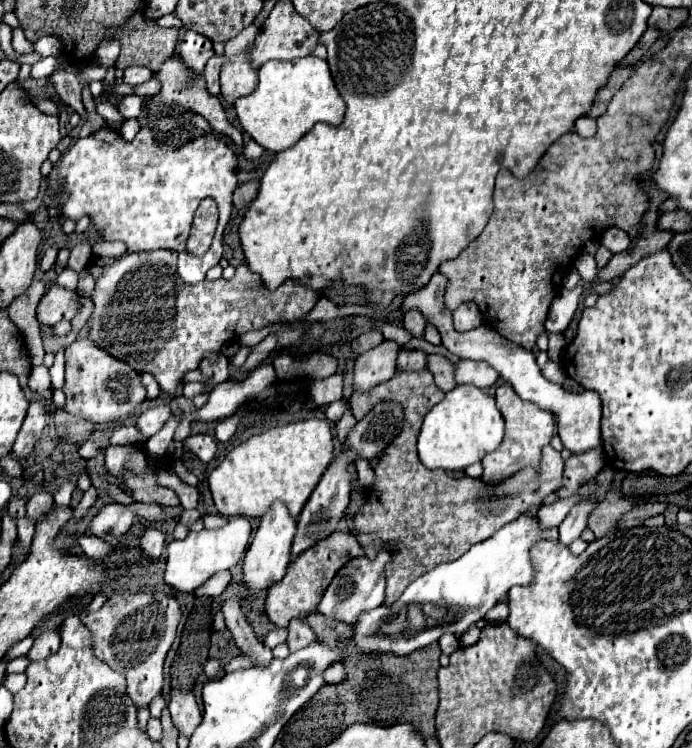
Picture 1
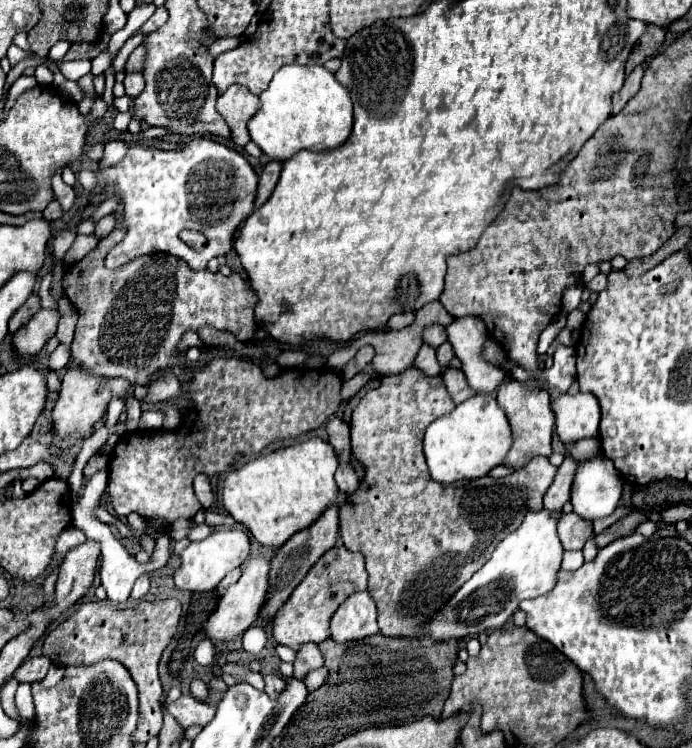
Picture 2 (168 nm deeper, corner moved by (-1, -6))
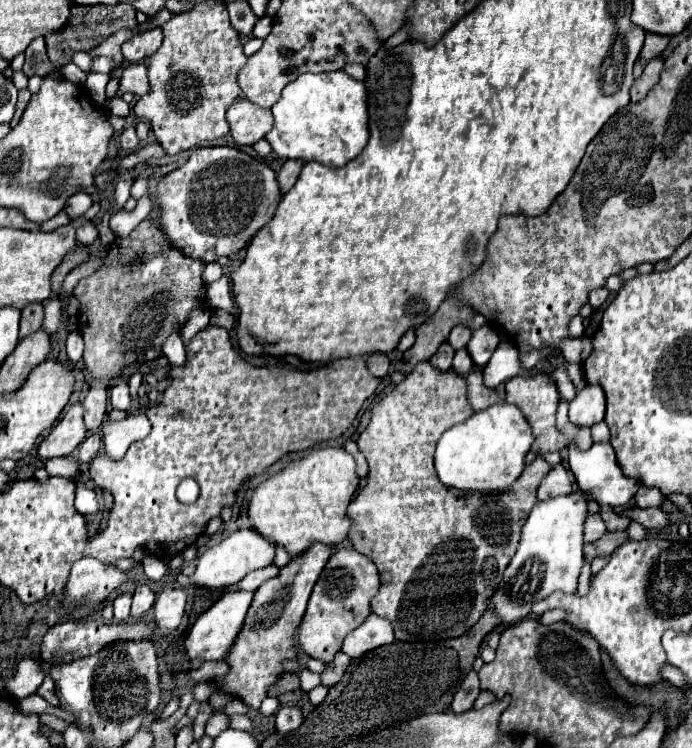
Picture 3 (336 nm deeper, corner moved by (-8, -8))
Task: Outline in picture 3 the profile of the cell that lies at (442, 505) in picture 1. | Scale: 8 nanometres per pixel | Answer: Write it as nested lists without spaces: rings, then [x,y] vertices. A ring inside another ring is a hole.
[[[420,362],[386,398],[374,404],[370,424],[358,438],[358,448],[366,456],[370,472],[366,486],[348,506],[348,518],[354,524],[348,538],[360,554],[376,564],[378,572],[390,574],[390,582],[384,582],[372,598],[372,612],[390,620],[396,640],[402,642],[458,638],[480,620],[486,610],[486,598],[500,586],[502,572],[516,552],[518,532],[538,502],[536,490],[540,480],[550,472],[550,464],[538,456],[524,468],[520,478],[502,492],[454,494],[434,472],[434,448],[446,428],[464,422],[472,412],[462,376],[456,372],[440,372],[428,362]]]

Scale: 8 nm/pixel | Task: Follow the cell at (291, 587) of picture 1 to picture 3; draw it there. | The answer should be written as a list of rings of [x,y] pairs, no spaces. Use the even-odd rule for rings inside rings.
[[[342,548],[336,550],[328,564],[324,566],[320,580],[316,582],[312,596],[308,600],[308,608],[304,612],[304,618],[298,626],[296,640],[298,646],[312,658],[330,662],[334,654],[340,650],[344,636],[362,624],[370,610],[370,600],[376,596],[380,588],[380,576],[372,560],[356,552],[354,548]]]

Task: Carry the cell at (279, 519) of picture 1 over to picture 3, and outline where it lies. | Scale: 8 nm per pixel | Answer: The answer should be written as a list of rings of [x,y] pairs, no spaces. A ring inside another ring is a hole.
[[[236,590],[236,592],[228,592],[224,594],[210,610],[206,610],[196,622],[194,626],[190,628],[188,636],[186,636],[186,652],[190,658],[196,658],[200,656],[202,660],[220,660],[220,658],[226,658],[232,644],[236,642],[240,630],[242,630],[242,624],[244,624],[244,618],[248,614],[248,608],[252,604],[252,596],[254,596],[254,590],[246,592],[246,590]]]

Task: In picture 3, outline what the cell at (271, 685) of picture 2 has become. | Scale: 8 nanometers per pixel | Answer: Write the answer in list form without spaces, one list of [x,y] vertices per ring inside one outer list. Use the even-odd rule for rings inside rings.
[[[282,706],[276,712],[276,730],[278,732],[292,732],[302,724],[302,712],[298,706]]]

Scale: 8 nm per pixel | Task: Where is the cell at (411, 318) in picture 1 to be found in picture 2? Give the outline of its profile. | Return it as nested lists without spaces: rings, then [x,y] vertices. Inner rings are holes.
[[[433,324],[433,326],[425,328],[425,344],[433,346],[433,348],[439,348],[443,342],[447,342],[447,332],[445,332],[445,326]]]

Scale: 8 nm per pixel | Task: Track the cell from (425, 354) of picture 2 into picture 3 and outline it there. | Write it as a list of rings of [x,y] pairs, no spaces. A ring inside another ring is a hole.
[[[448,342],[440,344],[440,348],[436,350],[436,354],[428,360],[434,368],[438,368],[440,372],[448,372],[450,366],[452,366],[452,356],[454,356],[454,350],[452,346],[448,346]]]

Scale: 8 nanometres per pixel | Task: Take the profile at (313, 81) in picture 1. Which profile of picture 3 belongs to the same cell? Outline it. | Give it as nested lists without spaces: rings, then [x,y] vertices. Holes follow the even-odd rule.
[[[346,72],[300,74],[288,84],[280,100],[272,106],[274,126],[266,134],[272,150],[288,160],[316,160],[324,166],[344,166],[356,158],[368,142],[366,88]]]

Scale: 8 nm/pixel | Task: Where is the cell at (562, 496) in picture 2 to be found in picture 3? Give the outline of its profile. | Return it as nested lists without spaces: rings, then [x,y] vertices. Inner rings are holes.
[[[558,464],[552,466],[550,474],[542,480],[540,488],[538,488],[538,500],[550,500],[552,496],[568,496],[568,492],[574,492],[574,482],[568,474],[568,470]]]

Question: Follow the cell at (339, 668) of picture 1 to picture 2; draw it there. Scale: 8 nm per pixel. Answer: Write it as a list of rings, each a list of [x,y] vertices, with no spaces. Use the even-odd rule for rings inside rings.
[[[325,668],[315,670],[315,672],[309,672],[309,674],[305,676],[305,686],[307,686],[307,690],[309,690],[309,692],[317,690],[323,682],[325,682]]]

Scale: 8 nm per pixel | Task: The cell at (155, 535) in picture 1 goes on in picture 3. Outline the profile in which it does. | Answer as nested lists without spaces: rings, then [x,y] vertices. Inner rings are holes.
[[[136,584],[134,590],[134,602],[132,602],[132,618],[140,618],[144,612],[148,612],[154,606],[156,594],[150,590],[148,584]]]

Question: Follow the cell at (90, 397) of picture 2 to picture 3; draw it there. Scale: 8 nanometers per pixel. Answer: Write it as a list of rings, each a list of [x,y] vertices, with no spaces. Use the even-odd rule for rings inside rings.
[[[74,402],[64,418],[52,428],[48,438],[40,444],[38,456],[42,458],[56,458],[72,454],[78,444],[86,438],[86,424],[84,424],[84,406],[82,402]]]

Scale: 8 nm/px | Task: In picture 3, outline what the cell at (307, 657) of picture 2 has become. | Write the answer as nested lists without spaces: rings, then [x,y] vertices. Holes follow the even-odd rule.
[[[338,652],[338,654],[334,656],[334,660],[328,662],[326,668],[324,668],[324,672],[320,674],[322,684],[324,684],[324,686],[332,686],[332,684],[336,684],[336,682],[342,678],[344,668],[348,666],[348,662],[350,662],[348,656],[346,656],[344,652]]]

